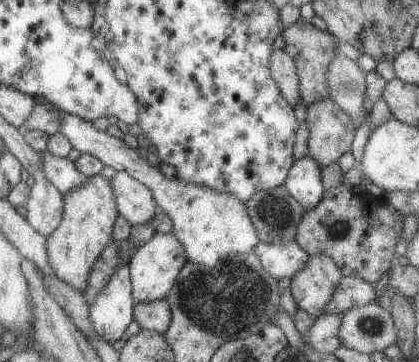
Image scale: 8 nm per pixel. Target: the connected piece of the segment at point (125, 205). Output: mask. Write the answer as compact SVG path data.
M117 171L109 181L117 214L123 216L130 225L142 224L157 214L157 204L151 192L140 181L128 176L127 172Z

